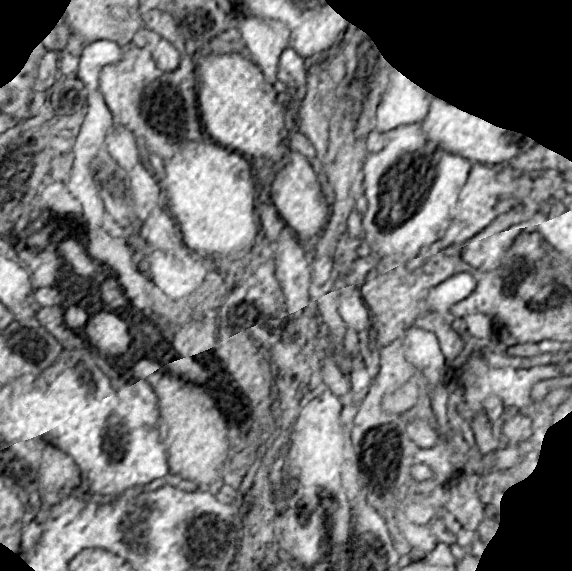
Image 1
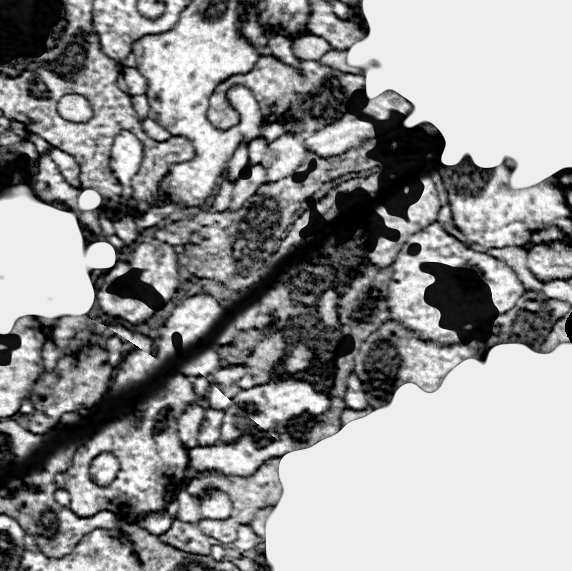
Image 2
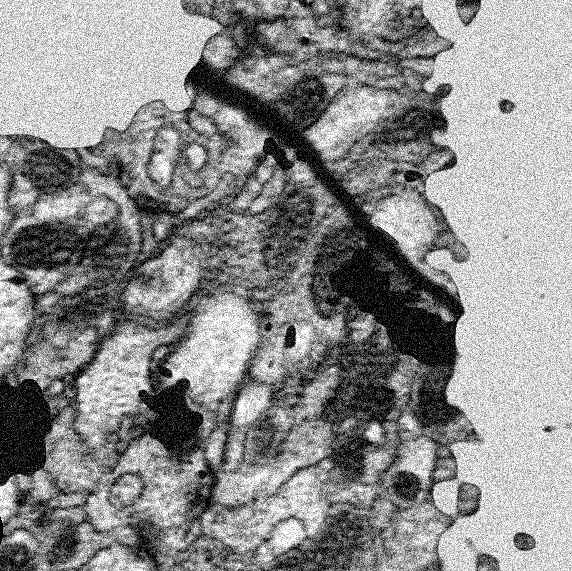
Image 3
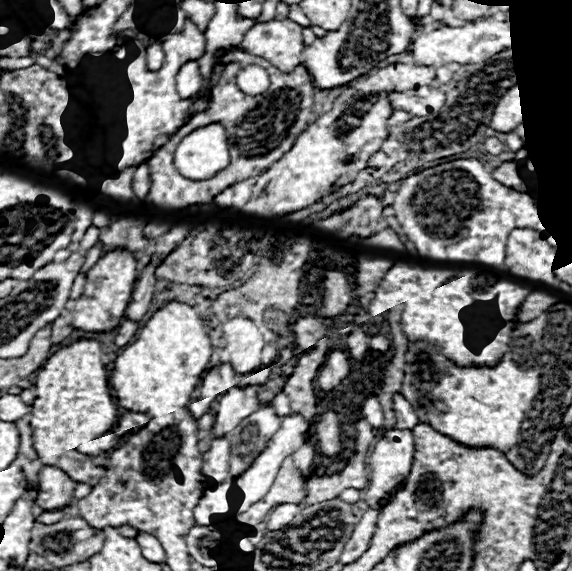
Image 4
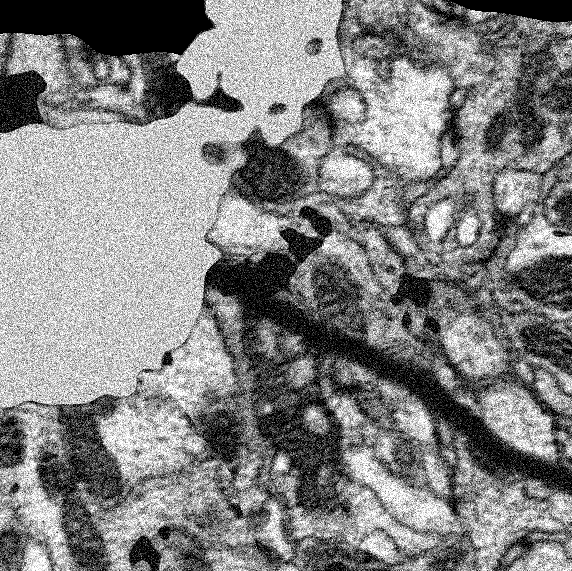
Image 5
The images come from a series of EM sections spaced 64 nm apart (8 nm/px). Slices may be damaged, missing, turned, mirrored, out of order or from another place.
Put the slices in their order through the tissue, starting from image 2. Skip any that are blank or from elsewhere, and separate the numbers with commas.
2, 3, 5, 4, 1

